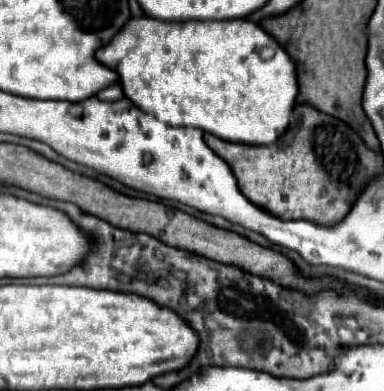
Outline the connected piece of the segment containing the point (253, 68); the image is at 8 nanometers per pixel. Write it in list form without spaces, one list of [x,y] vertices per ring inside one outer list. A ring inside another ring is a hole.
[[[138,16],[138,18],[130,18],[128,24],[124,24],[124,30],[120,30],[116,34],[116,38],[112,38],[106,46],[96,50],[96,60],[104,66],[108,66],[110,70],[116,70],[116,74],[120,74],[120,66],[122,66],[122,90],[124,96],[136,104],[140,110],[154,114],[156,118],[160,118],[162,122],[168,122],[170,126],[194,126],[200,128],[204,132],[216,134],[218,138],[224,138],[228,142],[244,142],[244,144],[272,144],[278,140],[278,136],[282,136],[290,126],[292,126],[292,108],[294,108],[294,100],[296,100],[296,66],[292,66],[290,56],[280,48],[280,44],[268,36],[260,26],[256,26],[254,22],[248,22],[244,18],[236,18],[236,20],[186,20],[186,22],[164,22],[164,20],[156,20],[150,16]],[[262,52],[274,52],[270,58],[264,58]]]

